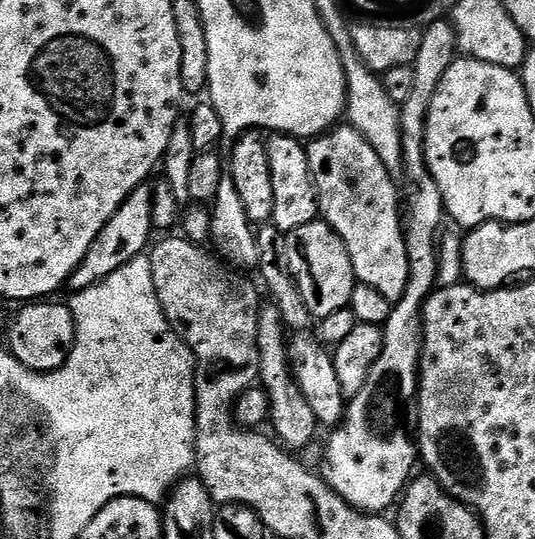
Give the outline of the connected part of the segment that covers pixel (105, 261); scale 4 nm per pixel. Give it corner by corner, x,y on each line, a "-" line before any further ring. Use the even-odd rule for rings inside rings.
142,185
129,193
129,196
119,205
119,209
103,225
99,237
91,245
91,249
85,255
84,261
77,266
71,280
74,288
80,289
89,286
110,275
115,268
123,266
135,256
142,254
150,246
149,234
154,234
155,228
151,221
151,205
153,193
148,186

